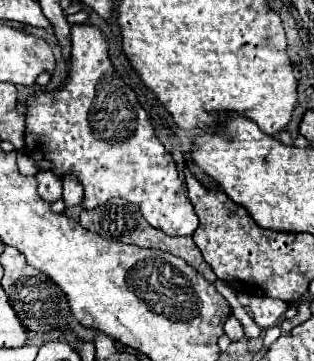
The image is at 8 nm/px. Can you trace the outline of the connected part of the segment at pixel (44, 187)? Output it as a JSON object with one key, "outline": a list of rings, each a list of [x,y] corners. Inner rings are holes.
{"outline":[[[39,171],[35,175],[39,187],[39,195],[47,201],[47,203],[55,203],[61,199],[61,179],[55,179],[55,175],[51,175],[51,171]]]}

